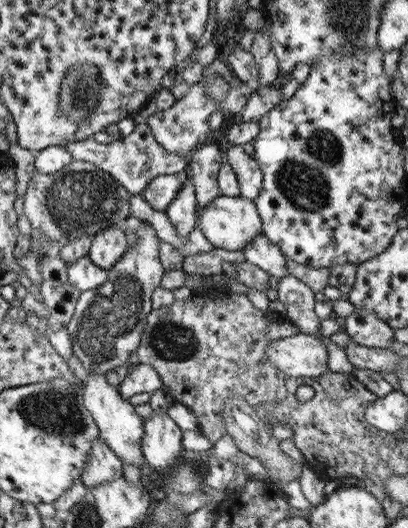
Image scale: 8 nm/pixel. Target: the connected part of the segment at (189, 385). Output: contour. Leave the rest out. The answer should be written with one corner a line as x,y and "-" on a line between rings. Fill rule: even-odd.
229,290
217,292
213,298
205,298
192,294
187,301
173,301
171,306
151,309
145,317
145,324
140,334
140,341
125,364
115,368
115,372
109,372
107,382
113,386
119,386
125,376
128,364
149,364
158,372
162,386
167,388
172,400
186,406
197,419
199,431
203,437
213,446
226,435
223,420
221,420
222,404
229,400
229,396
239,394
248,398
251,405
265,401
282,401
287,392
284,385
285,375
270,363
265,363
265,347
274,340
299,333
297,327
285,316
270,311
255,308
244,294
232,293

